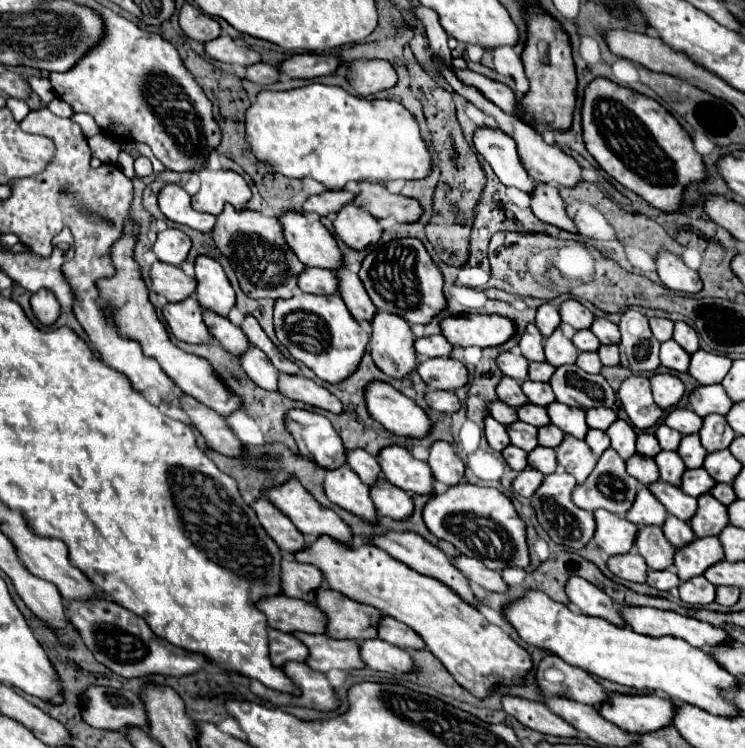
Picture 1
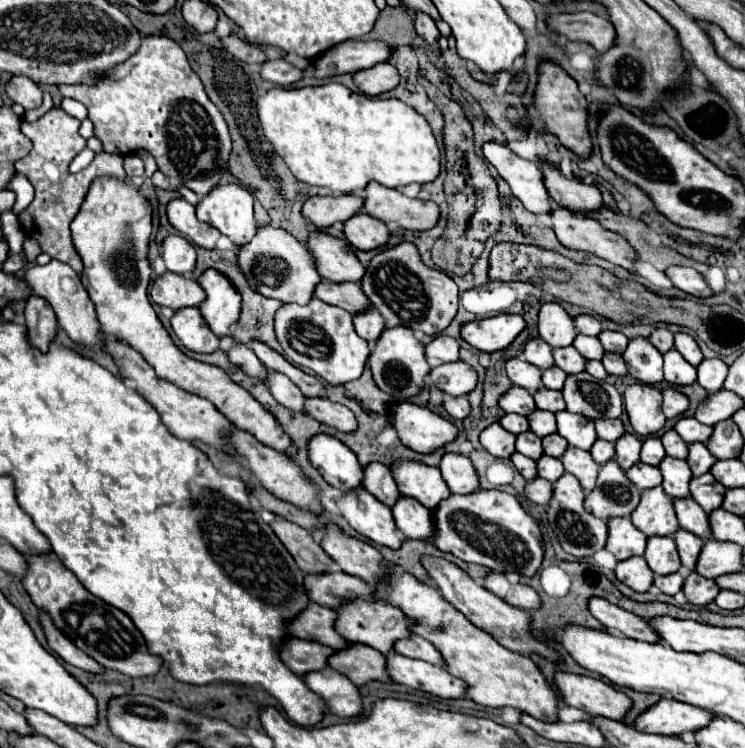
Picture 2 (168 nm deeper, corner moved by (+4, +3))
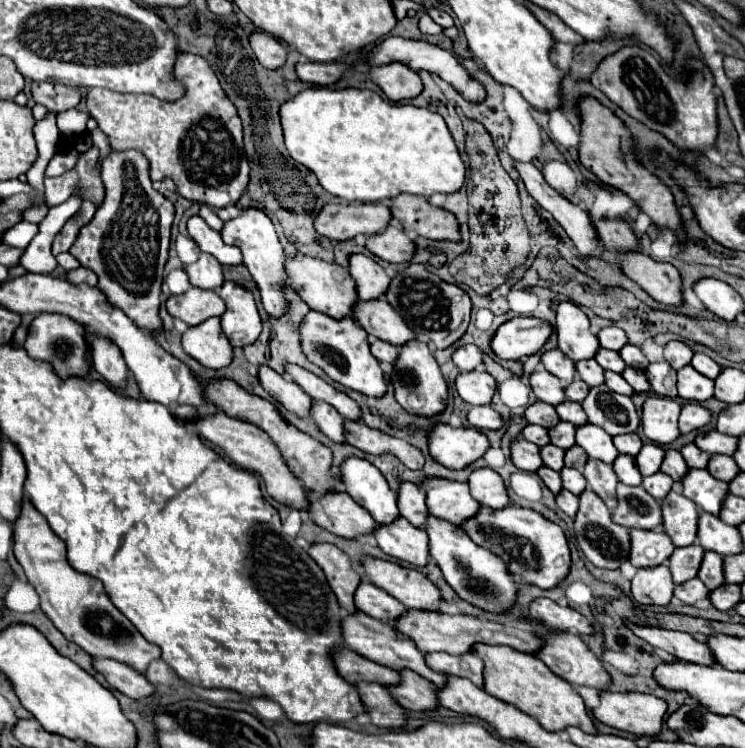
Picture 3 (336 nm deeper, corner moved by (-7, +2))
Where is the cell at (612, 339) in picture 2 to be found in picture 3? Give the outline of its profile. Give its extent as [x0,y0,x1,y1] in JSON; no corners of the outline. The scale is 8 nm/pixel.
[621,345,649,371]

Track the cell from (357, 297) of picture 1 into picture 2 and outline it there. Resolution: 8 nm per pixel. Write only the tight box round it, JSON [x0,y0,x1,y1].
[352,306,384,342]

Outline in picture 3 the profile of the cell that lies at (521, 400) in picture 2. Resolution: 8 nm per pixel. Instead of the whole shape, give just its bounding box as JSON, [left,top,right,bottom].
[525,401,561,429]

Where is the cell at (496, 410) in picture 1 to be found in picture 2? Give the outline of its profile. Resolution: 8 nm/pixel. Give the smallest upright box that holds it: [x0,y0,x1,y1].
[500,414,528,434]

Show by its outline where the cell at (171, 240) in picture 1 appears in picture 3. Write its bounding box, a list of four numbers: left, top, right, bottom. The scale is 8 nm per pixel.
[185,253,223,289]

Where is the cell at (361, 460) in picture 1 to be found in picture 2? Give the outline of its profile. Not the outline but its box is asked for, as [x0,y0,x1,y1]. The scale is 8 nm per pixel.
[362,462,400,506]

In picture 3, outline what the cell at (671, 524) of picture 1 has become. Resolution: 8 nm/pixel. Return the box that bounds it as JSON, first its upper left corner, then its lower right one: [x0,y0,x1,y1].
[697,553,725,589]

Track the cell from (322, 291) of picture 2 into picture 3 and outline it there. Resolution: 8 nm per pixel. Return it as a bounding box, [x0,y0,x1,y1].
[355,299,415,347]

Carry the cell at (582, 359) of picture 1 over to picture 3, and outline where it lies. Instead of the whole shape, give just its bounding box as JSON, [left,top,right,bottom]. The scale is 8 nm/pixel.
[605,371,635,397]

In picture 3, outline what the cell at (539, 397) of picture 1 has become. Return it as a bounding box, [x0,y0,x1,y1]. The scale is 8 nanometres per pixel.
[555,401,589,427]

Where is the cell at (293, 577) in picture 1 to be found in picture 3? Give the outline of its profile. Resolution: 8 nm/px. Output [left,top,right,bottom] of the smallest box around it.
[355,583,407,623]

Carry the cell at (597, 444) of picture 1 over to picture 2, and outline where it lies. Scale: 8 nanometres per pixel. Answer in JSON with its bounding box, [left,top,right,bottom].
[590,438,614,464]

